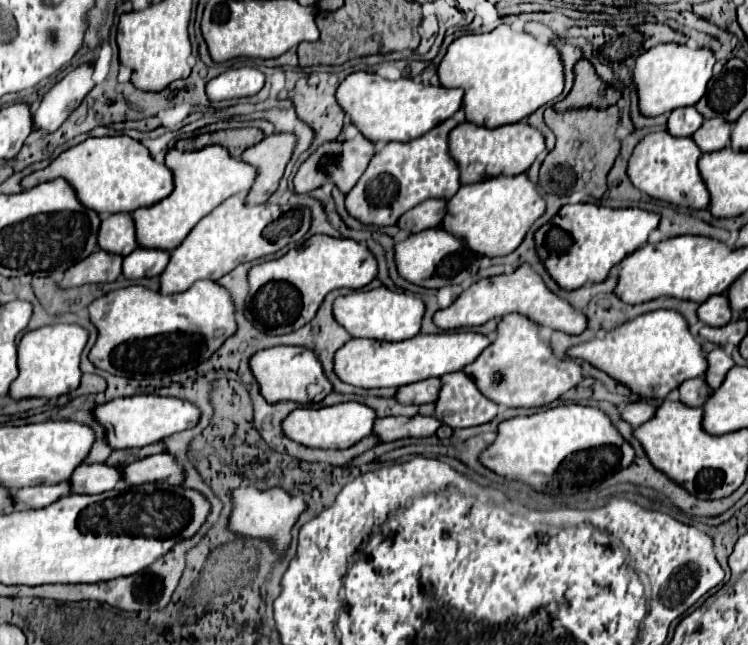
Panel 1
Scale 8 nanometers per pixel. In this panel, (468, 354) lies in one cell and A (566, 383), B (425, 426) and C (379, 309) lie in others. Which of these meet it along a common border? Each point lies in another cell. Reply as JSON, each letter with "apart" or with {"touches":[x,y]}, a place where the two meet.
{"A":{"touches":[480,354]},"B":"apart","C":{"touches":[387,340]}}

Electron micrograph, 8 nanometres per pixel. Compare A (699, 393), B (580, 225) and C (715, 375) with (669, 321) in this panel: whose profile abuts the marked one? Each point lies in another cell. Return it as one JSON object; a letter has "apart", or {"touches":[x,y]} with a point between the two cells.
{"A":{"touches":[689,379]},"B":"apart","C":{"touches":[707,365]}}

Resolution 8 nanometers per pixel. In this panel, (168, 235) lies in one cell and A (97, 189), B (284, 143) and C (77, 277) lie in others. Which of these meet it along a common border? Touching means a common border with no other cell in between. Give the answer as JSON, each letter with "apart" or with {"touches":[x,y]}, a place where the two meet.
{"A":{"touches":[167,195]},"B":{"touches":[256,172]},"C":"apart"}

